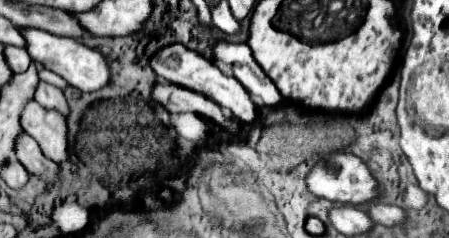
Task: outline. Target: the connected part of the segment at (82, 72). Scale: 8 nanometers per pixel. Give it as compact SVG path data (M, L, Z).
M18 27L18 31L22 33L24 41L26 41L26 51L30 53L30 57L38 63L44 65L44 69L54 71L56 75L60 75L62 79L66 79L72 87L78 87L84 93L102 89L104 85L108 85L110 75L108 75L108 63L106 57L102 57L102 53L82 45L78 39L66 39L66 37L58 37L52 33L46 33L42 29L26 29L26 27Z

